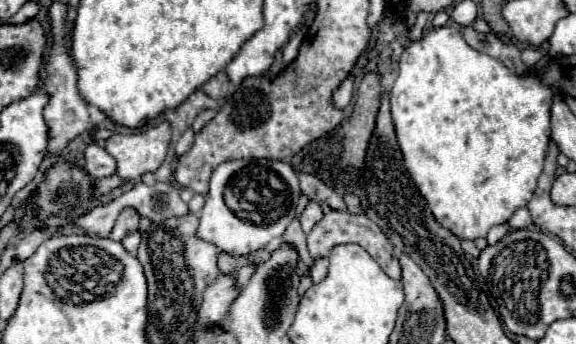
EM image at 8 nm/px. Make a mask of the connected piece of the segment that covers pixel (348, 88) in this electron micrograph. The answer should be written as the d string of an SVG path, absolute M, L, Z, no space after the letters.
M352 76L346 78L346 84L334 92L334 104L338 108L346 108L350 104L350 98L352 98Z

